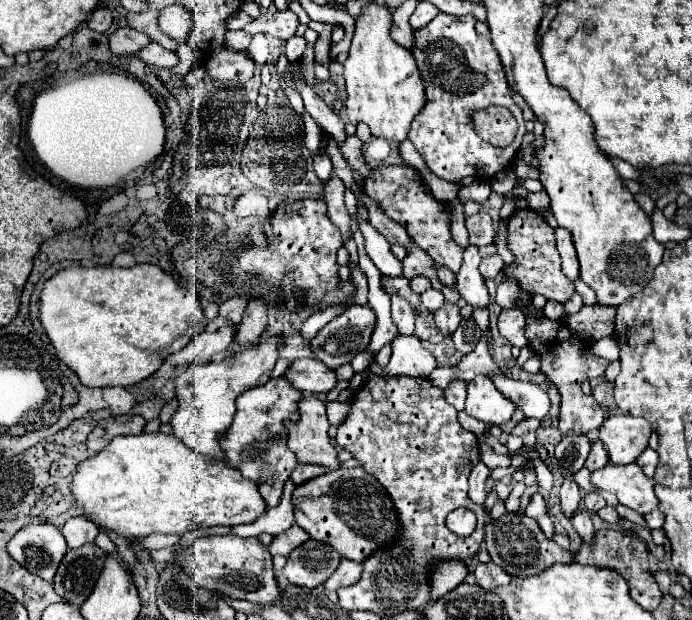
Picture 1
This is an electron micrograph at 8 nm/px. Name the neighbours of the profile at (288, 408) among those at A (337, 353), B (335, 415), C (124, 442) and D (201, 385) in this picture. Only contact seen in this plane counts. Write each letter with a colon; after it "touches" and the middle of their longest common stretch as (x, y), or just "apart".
A: apart
B: apart
C: touches (248, 479)
D: touches (235, 414)

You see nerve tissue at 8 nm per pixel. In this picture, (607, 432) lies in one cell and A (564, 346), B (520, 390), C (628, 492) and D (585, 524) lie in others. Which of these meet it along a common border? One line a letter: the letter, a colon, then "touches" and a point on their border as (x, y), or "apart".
A: touches (601, 424)
B: apart
C: touches (622, 465)
D: apart

